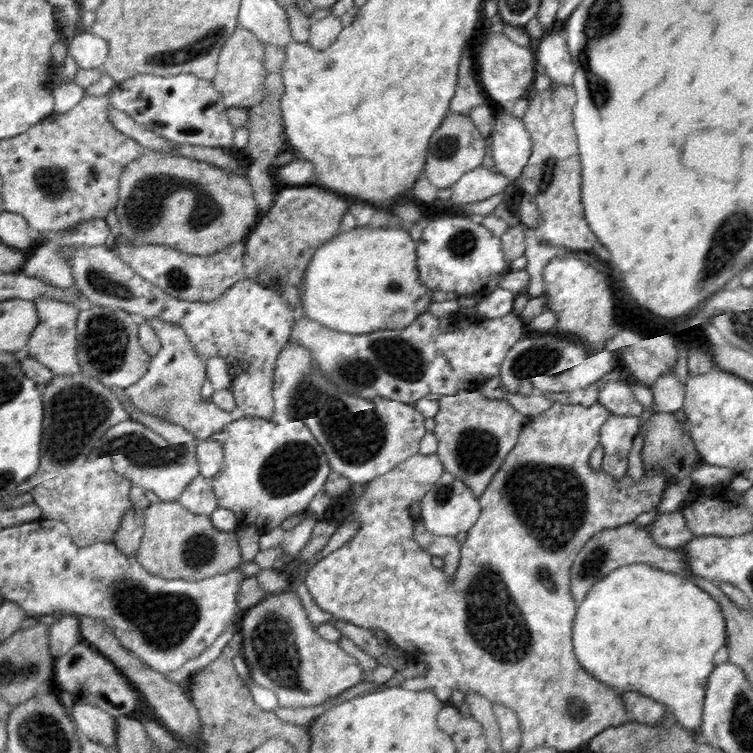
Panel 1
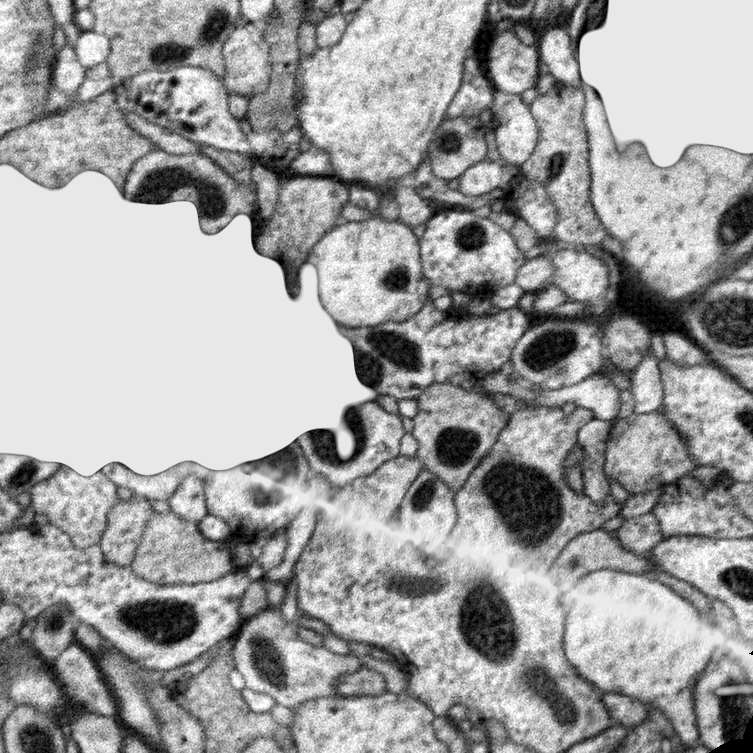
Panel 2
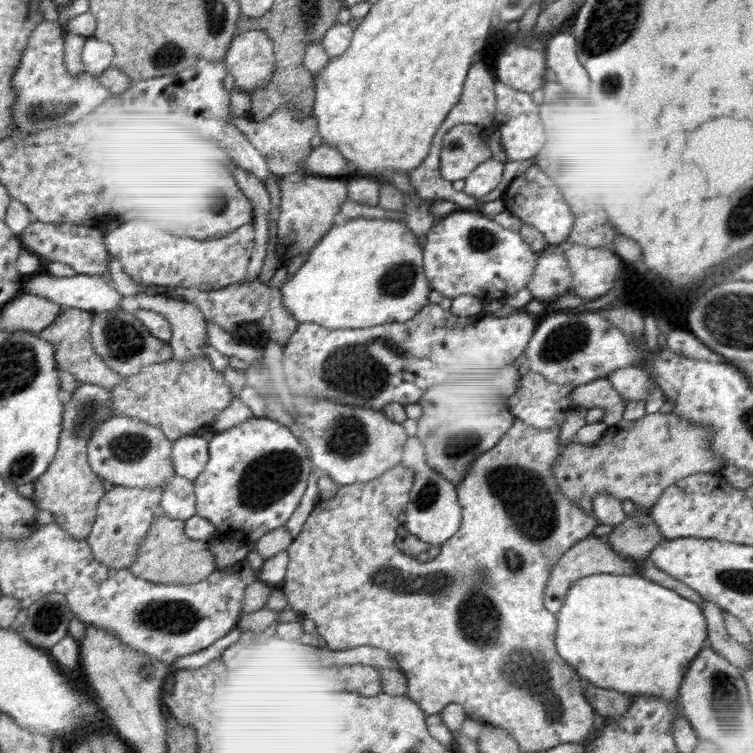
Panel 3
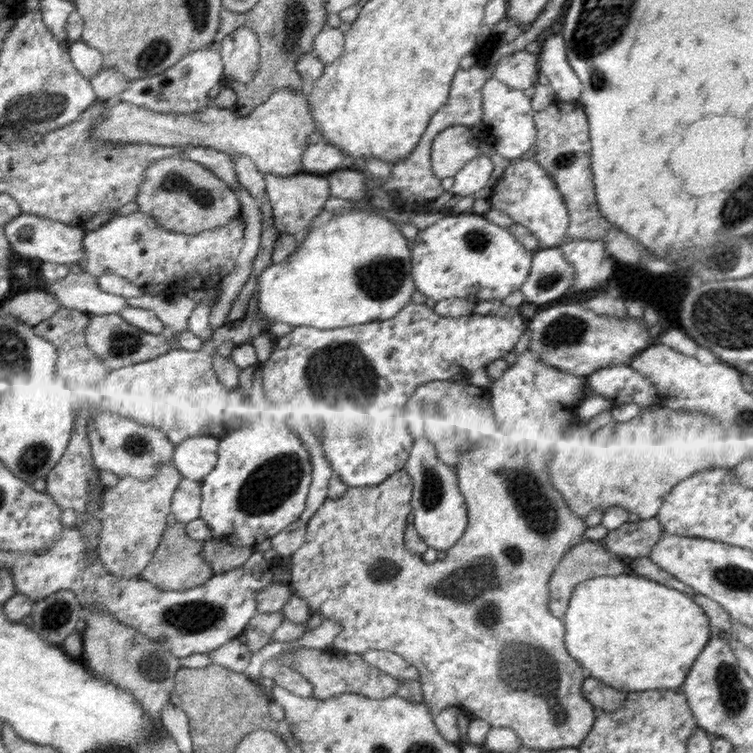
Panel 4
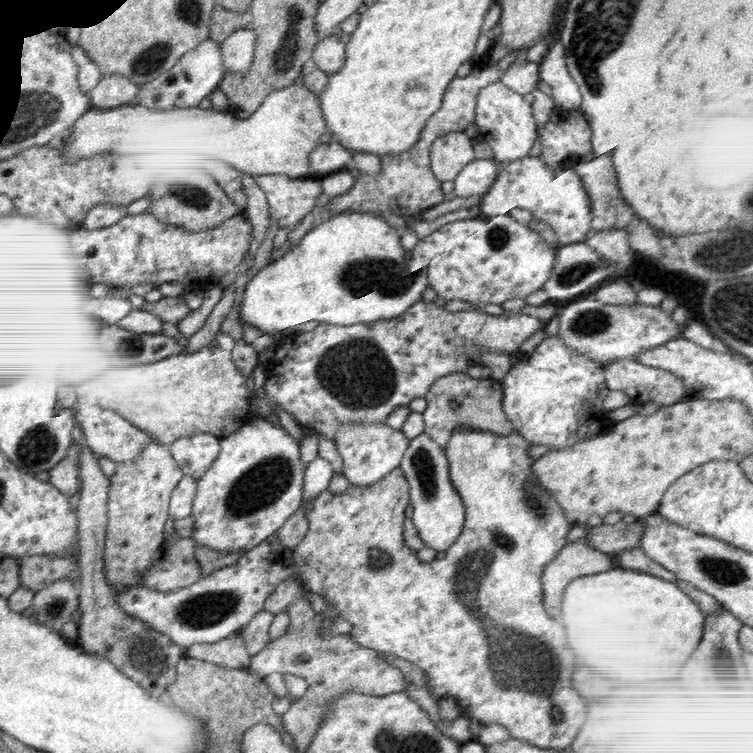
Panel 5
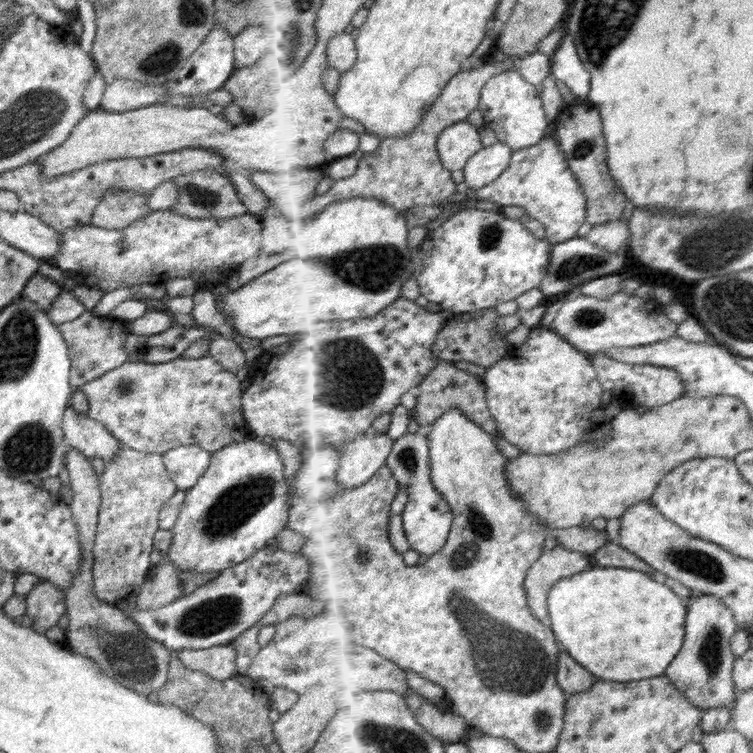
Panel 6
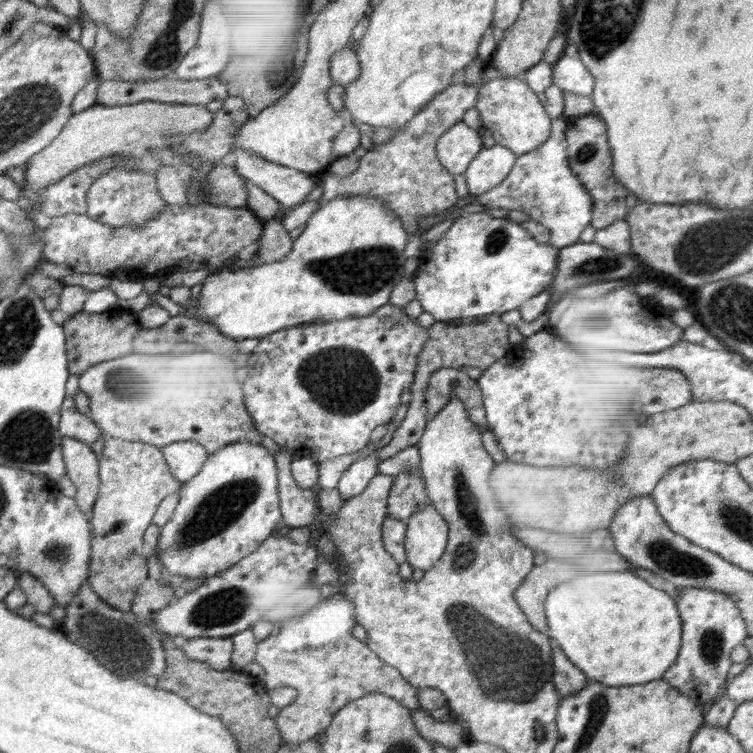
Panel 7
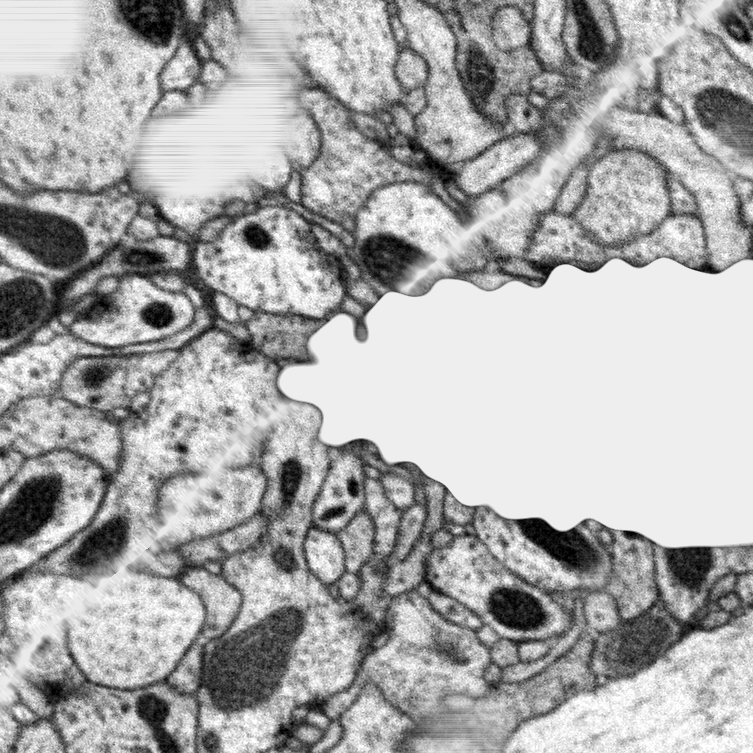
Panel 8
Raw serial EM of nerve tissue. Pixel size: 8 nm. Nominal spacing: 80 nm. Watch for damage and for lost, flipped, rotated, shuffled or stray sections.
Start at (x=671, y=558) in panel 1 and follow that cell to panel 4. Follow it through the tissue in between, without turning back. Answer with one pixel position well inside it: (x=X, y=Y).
(x=588, y=560)

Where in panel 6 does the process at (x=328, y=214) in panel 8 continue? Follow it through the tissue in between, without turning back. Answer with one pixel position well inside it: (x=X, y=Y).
(x=405, y=172)

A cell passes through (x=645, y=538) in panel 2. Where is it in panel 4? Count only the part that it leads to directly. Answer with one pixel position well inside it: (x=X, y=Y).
(x=634, y=540)

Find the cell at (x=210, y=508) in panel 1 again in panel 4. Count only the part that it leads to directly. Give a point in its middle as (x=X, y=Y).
(x=186, y=505)

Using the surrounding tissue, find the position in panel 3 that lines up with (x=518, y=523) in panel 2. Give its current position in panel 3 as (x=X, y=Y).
(x=525, y=525)

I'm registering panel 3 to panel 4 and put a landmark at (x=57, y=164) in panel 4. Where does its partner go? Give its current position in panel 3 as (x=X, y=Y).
(x=66, y=165)

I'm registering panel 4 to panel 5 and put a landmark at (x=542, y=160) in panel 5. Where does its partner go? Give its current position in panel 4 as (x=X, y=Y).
(x=543, y=155)

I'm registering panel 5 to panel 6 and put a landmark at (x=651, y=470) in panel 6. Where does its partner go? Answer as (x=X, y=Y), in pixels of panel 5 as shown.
(x=662, y=472)

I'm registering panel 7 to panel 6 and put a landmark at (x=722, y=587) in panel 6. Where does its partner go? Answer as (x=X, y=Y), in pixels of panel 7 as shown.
(x=723, y=593)

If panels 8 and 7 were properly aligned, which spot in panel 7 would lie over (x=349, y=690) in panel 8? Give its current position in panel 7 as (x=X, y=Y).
(x=399, y=686)

